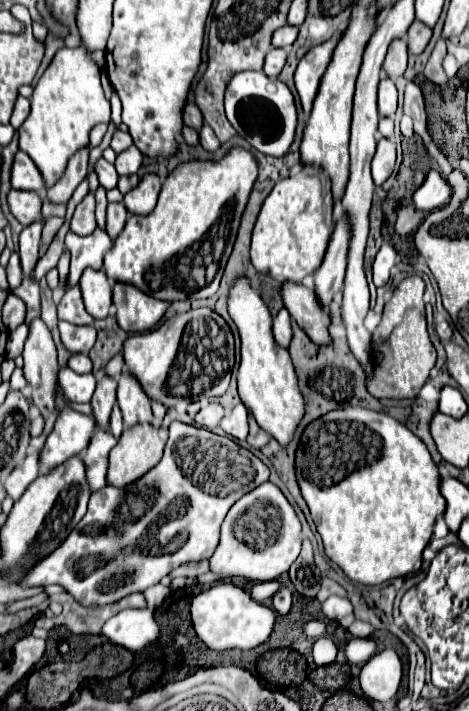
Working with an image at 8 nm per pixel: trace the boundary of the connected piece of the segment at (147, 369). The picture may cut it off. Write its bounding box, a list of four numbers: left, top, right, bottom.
[122,312,192,408]

